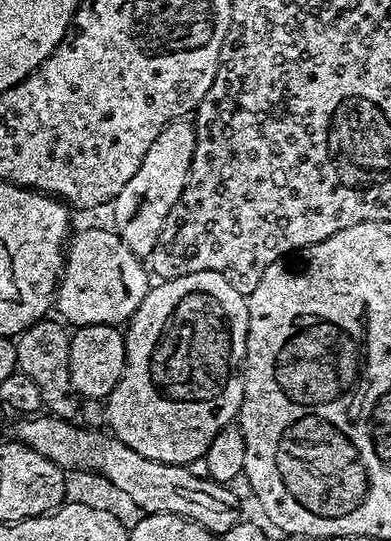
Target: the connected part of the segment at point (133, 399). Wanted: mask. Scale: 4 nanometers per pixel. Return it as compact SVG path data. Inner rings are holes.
M196 271L192 275L184 275L180 279L162 281L151 288L150 293L140 303L140 307L134 312L124 329L126 338L126 366L122 372L120 383L110 392L108 400L104 405L104 417L108 422L109 428L115 437L119 437L132 451L140 451L148 459L156 459L160 463L172 463L173 465L189 466L190 461L201 462L206 456L208 447L212 439L224 428L231 424L238 416L238 408L244 399L244 383L246 382L246 340L248 339L248 307L246 297L224 275L216 271Z

